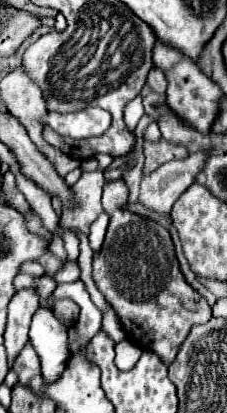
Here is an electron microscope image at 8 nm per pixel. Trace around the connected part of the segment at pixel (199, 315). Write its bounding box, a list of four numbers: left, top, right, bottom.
[93,179,211,363]

